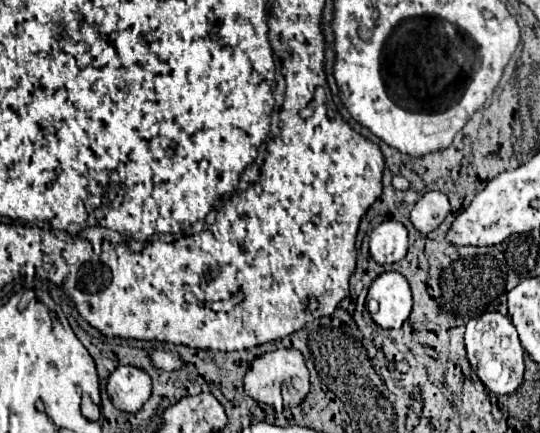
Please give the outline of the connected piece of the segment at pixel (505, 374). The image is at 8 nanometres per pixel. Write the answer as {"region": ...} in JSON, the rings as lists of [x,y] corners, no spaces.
{"region":[[[484,312],[466,324],[466,352],[472,370],[494,394],[512,394],[522,384],[524,350],[514,324],[500,312]]]}

